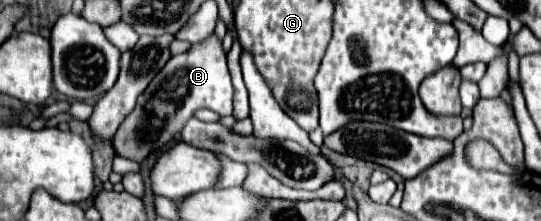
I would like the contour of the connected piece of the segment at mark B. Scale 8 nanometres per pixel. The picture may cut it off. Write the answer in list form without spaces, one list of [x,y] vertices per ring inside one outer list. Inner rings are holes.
[[[215,35],[169,59],[169,63],[153,77],[149,87],[139,95],[135,109],[123,119],[111,137],[111,147],[119,157],[143,163],[151,151],[165,151],[171,147],[175,135],[181,133],[183,123],[187,123],[187,119],[191,119],[201,107],[209,107],[221,115],[233,113],[233,83],[227,69],[227,55]],[[217,107],[225,107],[225,111]]]

